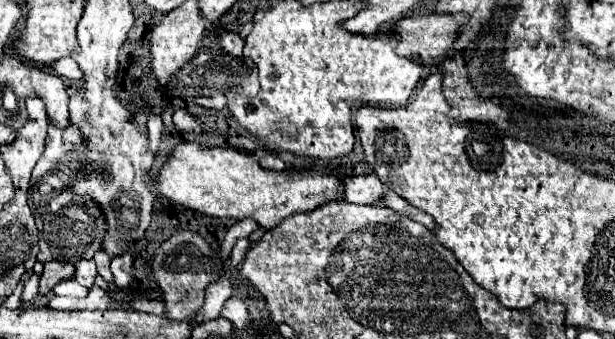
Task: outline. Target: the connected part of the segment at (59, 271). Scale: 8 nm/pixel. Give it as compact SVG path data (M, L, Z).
M45 262L43 276L41 276L41 286L39 286L39 296L51 292L57 282L65 280L67 276L75 274L73 264L61 264L61 262Z

